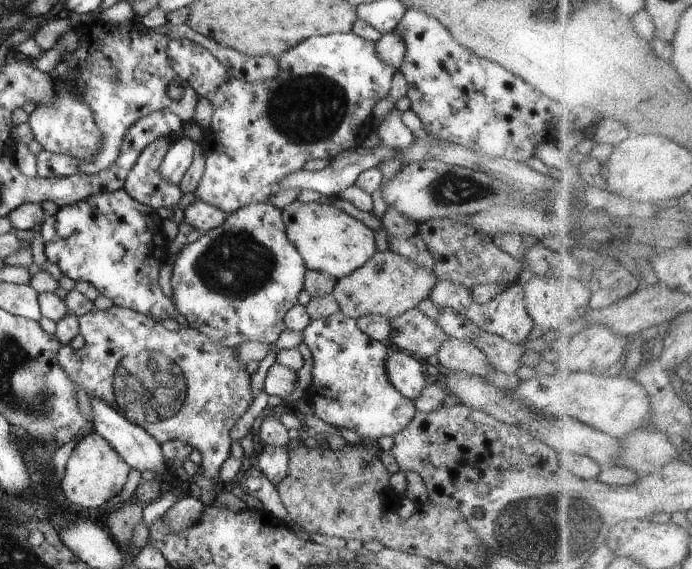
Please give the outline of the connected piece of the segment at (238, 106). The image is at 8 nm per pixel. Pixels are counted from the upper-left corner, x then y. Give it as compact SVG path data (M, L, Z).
M354 32L348 33L332 33L329 35L313 36L299 42L294 48L286 50L282 56L277 58L278 60L278 74L276 78L272 80L264 80L264 82L244 82L238 80L231 75L230 71L215 57L205 49L203 45L196 44L188 39L174 39L168 42L168 48L166 48L166 54L170 58L170 66L172 70L181 78L186 86L192 88L198 95L198 98L205 98L212 102L214 106L214 114L212 114L212 120L210 120L210 126L207 131L204 132L203 144L206 144L206 161L203 176L198 182L197 188L194 190L196 201L207 202L220 208L226 212L226 214L232 214L245 206L252 203L268 203L270 197L276 194L280 190L280 180L284 180L284 176L292 174L292 172L298 172L302 170L304 164L308 160L314 158L321 158L322 160L331 161L336 158L341 152L351 151L358 146L363 145L368 133L374 127L374 118L372 109L376 106L376 103L388 96L390 92L392 79L396 74L397 69L386 63L376 52L376 42L372 40L364 39Z

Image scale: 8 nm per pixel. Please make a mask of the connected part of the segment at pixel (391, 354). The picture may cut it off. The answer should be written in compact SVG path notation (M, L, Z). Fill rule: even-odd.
M389 346L385 369L392 388L407 396L408 400L416 400L424 392L424 386L431 382L418 360L392 346Z

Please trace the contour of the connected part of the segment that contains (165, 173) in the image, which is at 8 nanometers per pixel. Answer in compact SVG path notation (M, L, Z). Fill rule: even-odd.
M183 135L173 140L170 150L160 162L160 178L168 180L170 184L180 184L186 170L192 164L192 156L196 150L196 143L188 136Z

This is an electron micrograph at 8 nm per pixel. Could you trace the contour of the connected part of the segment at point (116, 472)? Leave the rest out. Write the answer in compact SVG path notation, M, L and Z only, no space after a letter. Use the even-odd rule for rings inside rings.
M94 430L76 444L64 468L64 478L59 485L70 502L84 510L96 509L108 500L120 495L128 481L131 466L116 452L116 449Z

